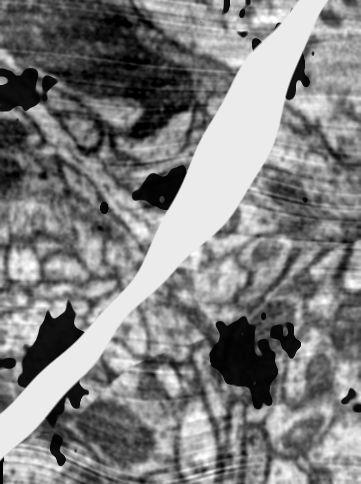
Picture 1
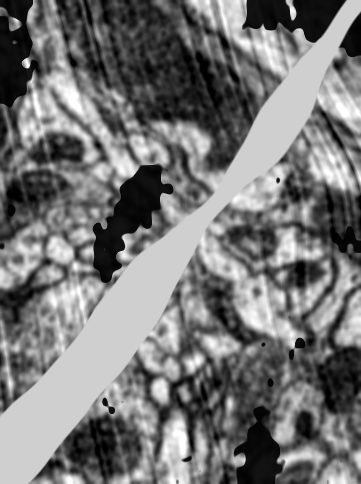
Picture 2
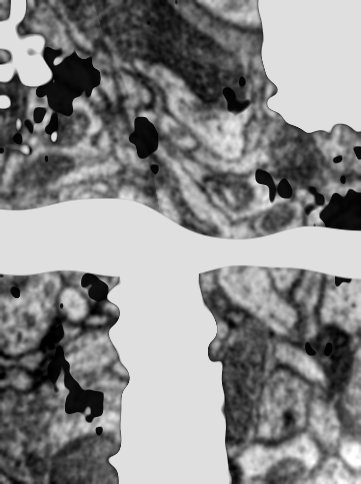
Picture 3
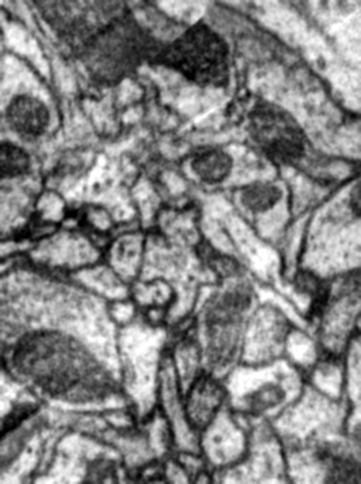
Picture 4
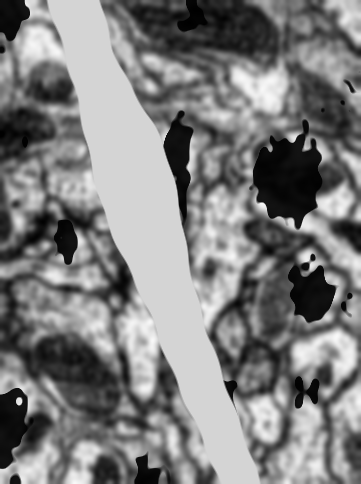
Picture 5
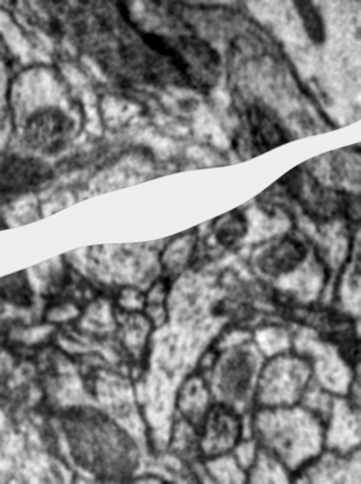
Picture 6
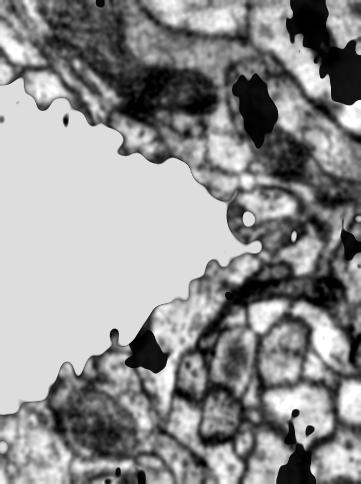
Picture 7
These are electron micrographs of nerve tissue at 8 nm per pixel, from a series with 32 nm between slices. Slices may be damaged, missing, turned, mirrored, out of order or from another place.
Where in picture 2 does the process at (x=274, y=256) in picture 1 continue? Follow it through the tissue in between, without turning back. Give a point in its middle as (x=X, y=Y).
(x=310, y=283)

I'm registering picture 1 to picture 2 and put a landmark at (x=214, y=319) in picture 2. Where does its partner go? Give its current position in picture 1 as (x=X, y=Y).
(x=179, y=315)

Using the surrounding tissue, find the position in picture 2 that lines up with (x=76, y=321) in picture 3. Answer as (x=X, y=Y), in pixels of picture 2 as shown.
(x=63, y=265)

